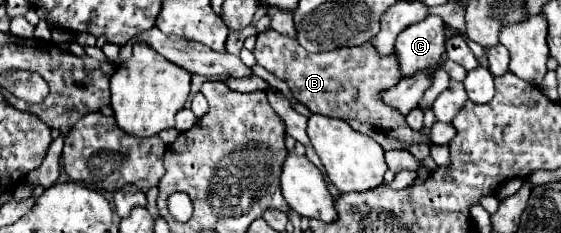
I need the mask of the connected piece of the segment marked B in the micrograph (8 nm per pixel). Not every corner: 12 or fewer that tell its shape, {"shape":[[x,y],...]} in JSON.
{"shape":[[269,28],[253,56],[311,112],[421,142],[381,100],[401,80],[373,44],[305,52]]}

